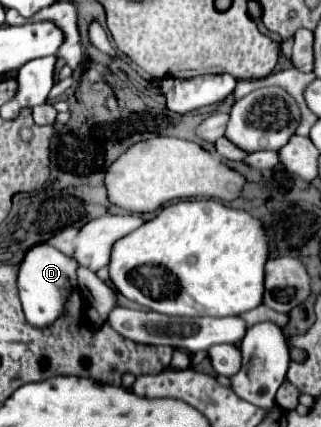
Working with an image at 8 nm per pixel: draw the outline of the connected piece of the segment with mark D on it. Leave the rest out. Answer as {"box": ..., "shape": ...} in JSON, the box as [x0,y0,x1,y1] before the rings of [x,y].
{"box":[17,245,79,329],"shape":[[[35,245],[33,249],[29,249],[21,263],[17,287],[27,323],[45,329],[67,313],[67,299],[71,289],[79,289],[75,259],[59,253],[57,249],[51,249],[49,245]]]}

